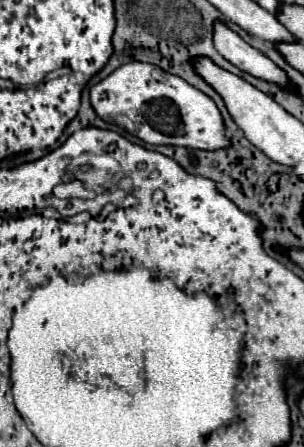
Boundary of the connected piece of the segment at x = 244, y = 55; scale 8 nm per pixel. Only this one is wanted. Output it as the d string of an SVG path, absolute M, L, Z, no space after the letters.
M216 23L216 27L214 27L214 47L226 61L236 65L240 71L246 71L246 73L260 77L264 81L270 81L270 83L278 83L280 87L288 87L286 73L282 69L278 69L260 51L250 47L230 27L224 27L224 23Z

